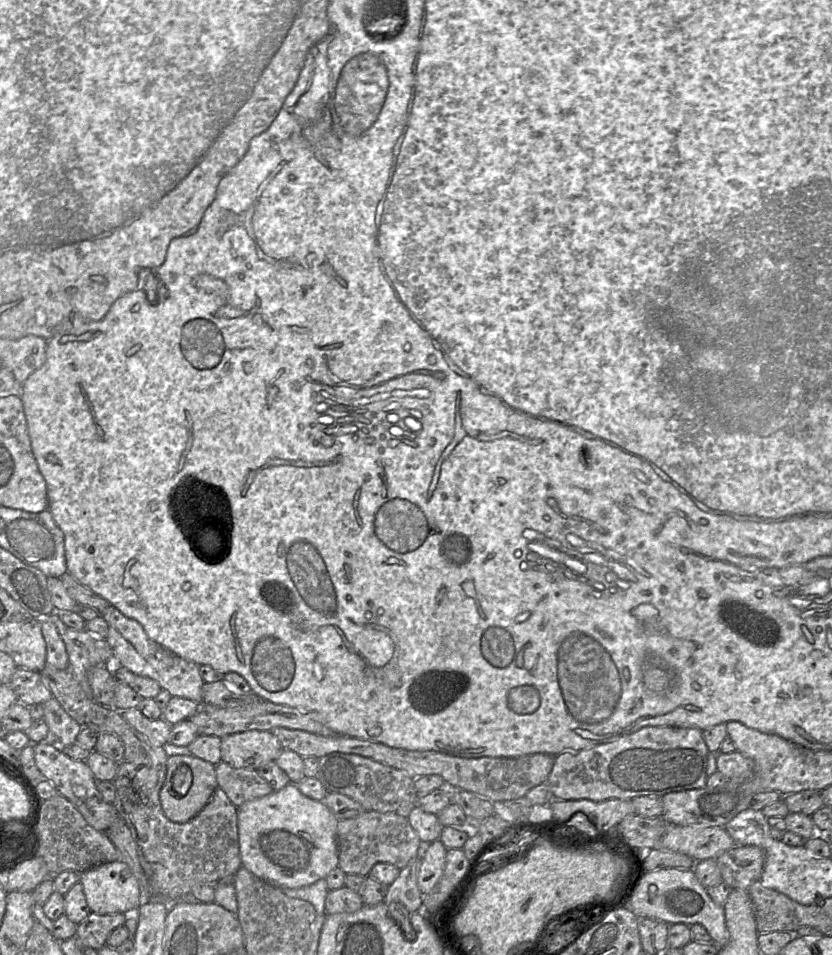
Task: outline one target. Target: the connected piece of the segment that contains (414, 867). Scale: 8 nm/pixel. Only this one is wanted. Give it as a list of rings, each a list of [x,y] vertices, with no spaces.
[[[423,842],[422,849],[418,855],[411,859],[409,863],[400,870],[399,876],[388,886],[387,893],[382,901],[386,906],[389,906],[393,902],[399,902],[405,906],[408,912],[412,914],[417,910],[422,910],[423,894],[420,892],[417,886],[417,874],[423,858]]]

